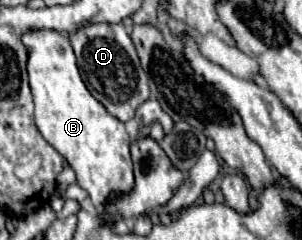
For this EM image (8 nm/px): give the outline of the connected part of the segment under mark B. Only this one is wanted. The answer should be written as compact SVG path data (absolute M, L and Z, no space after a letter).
M31 29L23 33L21 37L23 45L27 47L27 73L29 73L29 85L35 101L35 125L43 139L53 145L73 167L77 173L77 183L89 193L93 205L99 213L103 213L103 201L111 193L125 193L131 191L133 183L133 167L131 167L131 155L129 155L129 135L125 131L125 125L107 113L107 109L87 91L85 83L81 81L75 53L71 49L69 37L55 29Z

